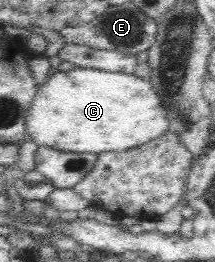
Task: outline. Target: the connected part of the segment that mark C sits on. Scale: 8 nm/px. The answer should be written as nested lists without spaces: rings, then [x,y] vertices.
[[[66,66],[51,74],[34,90],[26,110],[25,140],[33,140],[39,147],[48,147],[76,154],[100,154],[136,148],[168,132],[168,113],[156,96],[150,80],[136,74],[113,73],[105,70]]]

